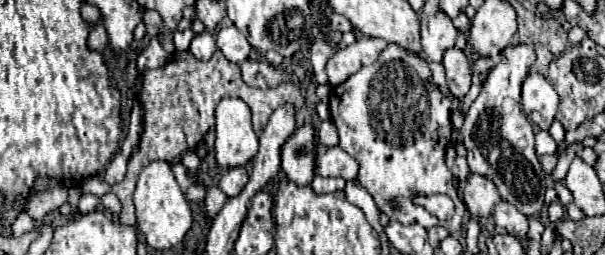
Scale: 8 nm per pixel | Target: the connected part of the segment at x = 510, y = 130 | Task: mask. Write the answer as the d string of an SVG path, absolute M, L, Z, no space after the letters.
M514 45L512 49L506 49L502 61L484 81L478 99L470 105L464 127L460 129L464 147L468 149L470 171L494 181L502 201L514 205L528 217L540 213L546 191L546 173L534 153L534 131L520 107L520 87L534 59L534 49L528 45Z

